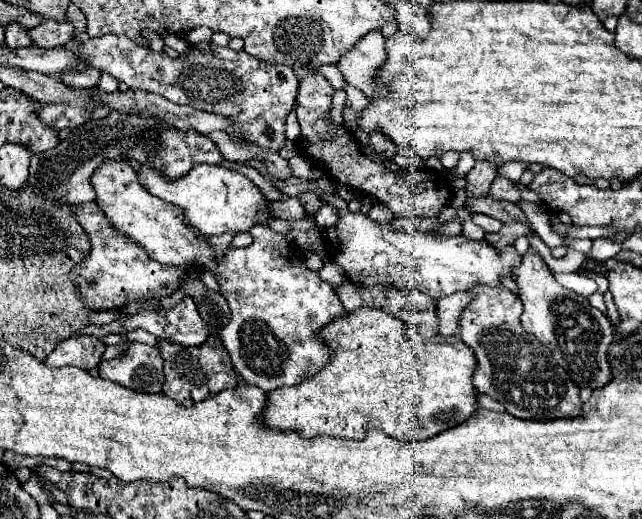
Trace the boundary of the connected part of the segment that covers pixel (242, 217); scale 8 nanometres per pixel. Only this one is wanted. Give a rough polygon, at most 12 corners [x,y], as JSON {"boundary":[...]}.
{"boundary":[[198,164],[146,192],[182,208],[204,236],[264,224],[266,198],[246,176]]}

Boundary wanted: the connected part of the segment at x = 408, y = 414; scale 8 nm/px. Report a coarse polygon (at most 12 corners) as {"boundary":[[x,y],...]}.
{"boundary":[[378,308],[336,358],[268,394],[302,436],[428,440],[478,408],[474,352]]}

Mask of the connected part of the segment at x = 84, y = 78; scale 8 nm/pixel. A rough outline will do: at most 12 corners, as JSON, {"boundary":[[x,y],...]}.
{"boundary":[[102,70],[64,74],[62,82],[74,88],[98,86]]}

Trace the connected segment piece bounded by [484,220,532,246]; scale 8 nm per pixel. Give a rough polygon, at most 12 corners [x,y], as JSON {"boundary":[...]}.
{"boundary":[[512,220],[484,240],[494,246],[514,244],[532,232],[530,224]]}

